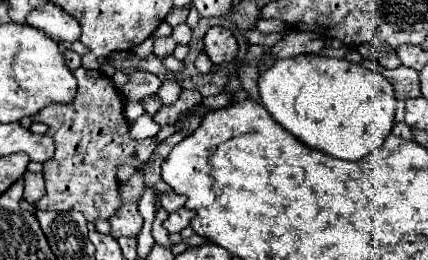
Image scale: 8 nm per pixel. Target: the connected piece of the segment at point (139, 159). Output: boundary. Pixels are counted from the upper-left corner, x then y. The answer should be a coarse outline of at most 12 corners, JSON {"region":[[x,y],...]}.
{"region":[[77,68],[77,96],[49,104],[55,156],[39,210],[87,222],[121,206],[117,164],[139,168],[157,142],[131,140],[123,98]]}

